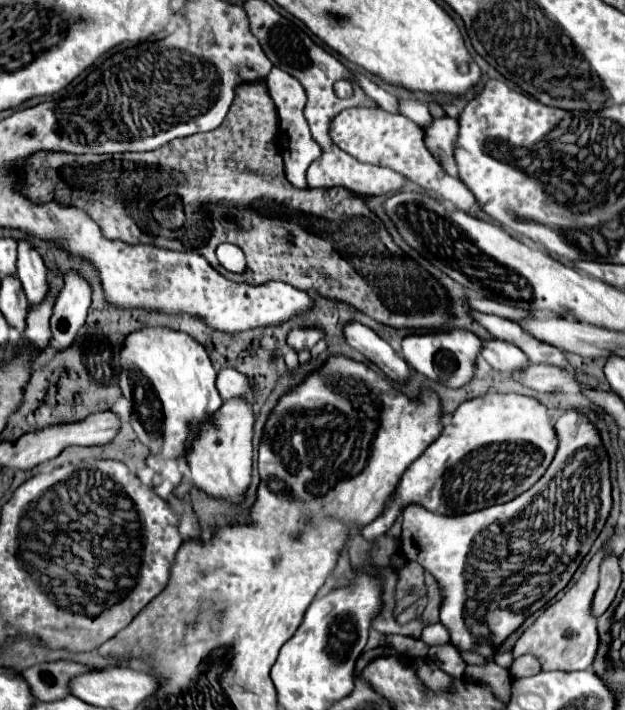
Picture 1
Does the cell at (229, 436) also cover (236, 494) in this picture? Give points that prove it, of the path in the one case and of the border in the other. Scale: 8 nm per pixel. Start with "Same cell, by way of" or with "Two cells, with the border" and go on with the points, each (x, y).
Same cell, by way of (229, 450), (238, 490)

